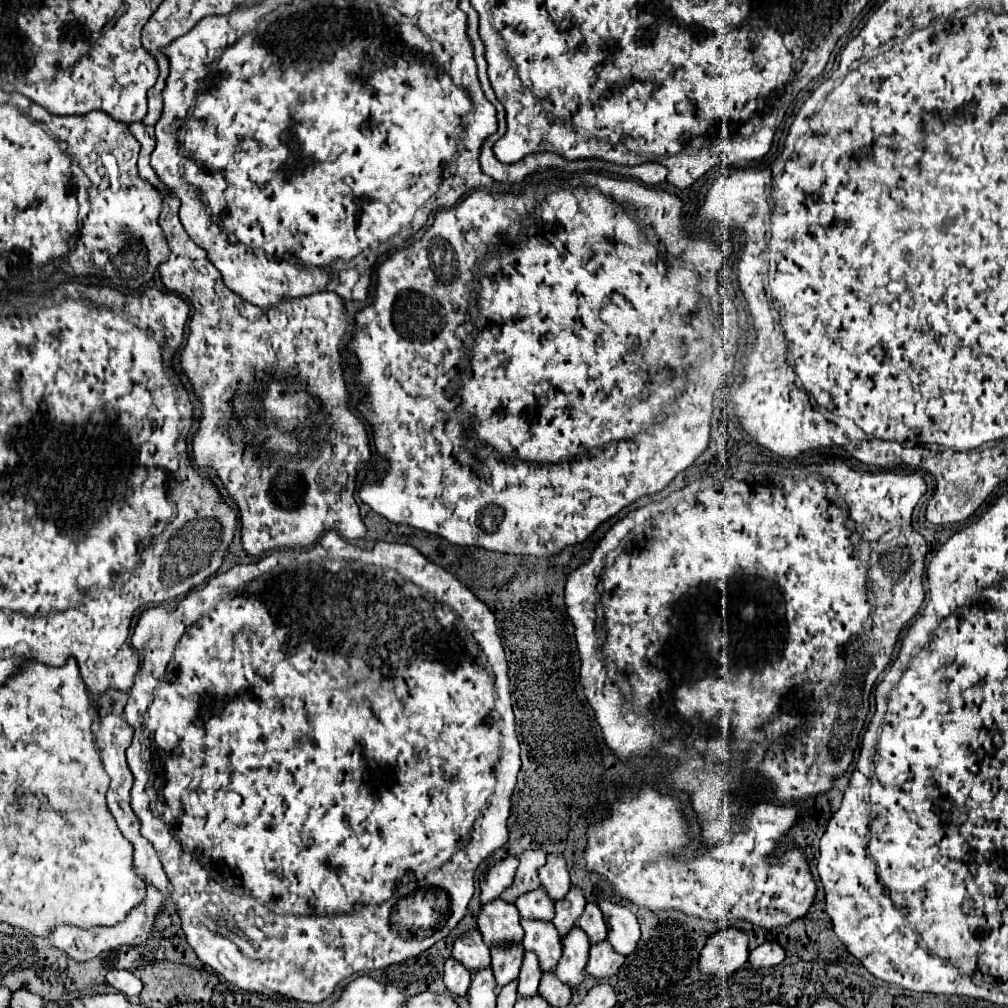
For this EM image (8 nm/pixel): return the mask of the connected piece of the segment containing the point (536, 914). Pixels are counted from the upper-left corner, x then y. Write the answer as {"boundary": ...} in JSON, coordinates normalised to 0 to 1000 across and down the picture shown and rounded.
{"boundary":[[[532,881],[528,885],[518,887],[510,897],[518,911],[528,911],[528,913],[548,913],[550,911],[550,895],[542,887],[540,881]]]}

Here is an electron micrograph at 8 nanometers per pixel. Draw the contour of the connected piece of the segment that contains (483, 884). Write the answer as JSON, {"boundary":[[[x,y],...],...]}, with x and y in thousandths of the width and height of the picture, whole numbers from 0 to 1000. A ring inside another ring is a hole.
{"boundary":[[[506,849],[506,851],[498,851],[490,857],[484,859],[482,867],[476,869],[476,895],[482,897],[488,891],[494,891],[510,873],[514,861],[514,851]]]}

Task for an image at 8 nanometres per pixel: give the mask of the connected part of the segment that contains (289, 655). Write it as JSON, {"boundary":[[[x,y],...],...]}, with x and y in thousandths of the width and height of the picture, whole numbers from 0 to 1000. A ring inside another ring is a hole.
{"boundary":[[[327,527],[326,531],[323,530],[319,534],[319,542],[321,538],[325,538],[328,543],[327,554],[319,554],[313,558],[296,558],[294,554],[288,554],[274,547],[255,559],[236,560],[230,565],[208,573],[200,585],[198,583],[190,585],[187,591],[179,595],[143,605],[129,632],[131,641],[141,653],[139,653],[139,665],[133,673],[135,677],[127,687],[127,696],[123,702],[123,712],[133,722],[131,740],[127,742],[127,748],[129,748],[127,760],[133,768],[131,802],[135,810],[141,813],[141,819],[143,819],[141,827],[151,835],[151,839],[159,849],[159,855],[171,879],[175,905],[179,909],[181,923],[185,927],[187,937],[192,940],[194,948],[202,956],[210,958],[224,974],[240,982],[274,988],[274,990],[288,990],[294,994],[310,994],[310,996],[315,996],[325,988],[329,988],[333,978],[339,972],[345,972],[349,966],[355,966],[361,962],[385,960],[387,956],[395,956],[409,948],[419,946],[421,942],[431,938],[435,933],[442,931],[446,923],[462,909],[464,895],[470,887],[472,861],[504,833],[502,813],[506,808],[506,790],[512,782],[512,768],[517,762],[516,737],[512,734],[511,711],[506,698],[504,661],[500,643],[493,628],[490,608],[480,597],[476,597],[468,589],[468,585],[460,581],[448,567],[442,567],[438,562],[427,558],[421,550],[417,550],[407,540],[373,538],[371,544],[359,546],[350,538],[339,535],[331,527]],[[480,651],[488,661],[490,673],[482,663]],[[137,734],[141,738],[141,752],[137,744],[139,740]],[[149,802],[167,819],[157,815],[157,812],[149,808]]]}

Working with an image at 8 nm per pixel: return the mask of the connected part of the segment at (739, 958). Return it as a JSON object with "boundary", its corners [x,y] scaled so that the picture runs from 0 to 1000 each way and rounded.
{"boundary":[[[720,919],[700,933],[694,944],[696,966],[726,968],[742,952],[742,925],[730,919]]]}

